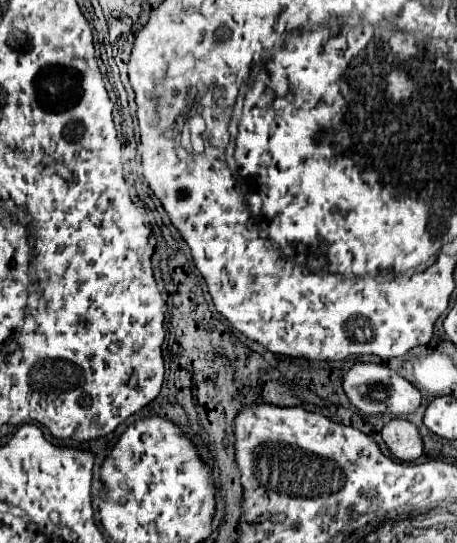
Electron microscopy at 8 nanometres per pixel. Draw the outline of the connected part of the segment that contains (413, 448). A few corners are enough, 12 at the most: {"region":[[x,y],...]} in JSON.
{"region":[[391,419],[383,441],[399,461],[423,453],[417,427]]}

